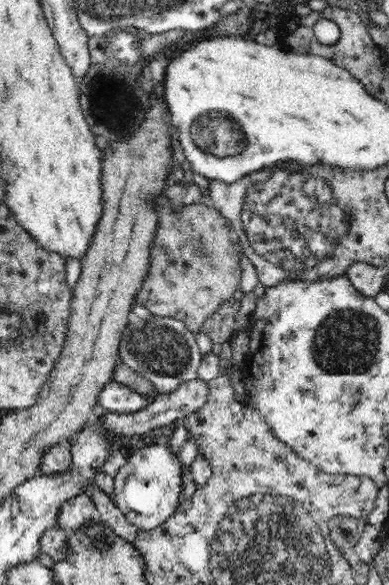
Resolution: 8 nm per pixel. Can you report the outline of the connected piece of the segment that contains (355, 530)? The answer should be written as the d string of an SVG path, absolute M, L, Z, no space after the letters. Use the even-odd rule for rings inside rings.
M344 515L332 517L331 521L328 521L330 540L351 564L356 562L354 547L363 535L366 524L362 519Z

